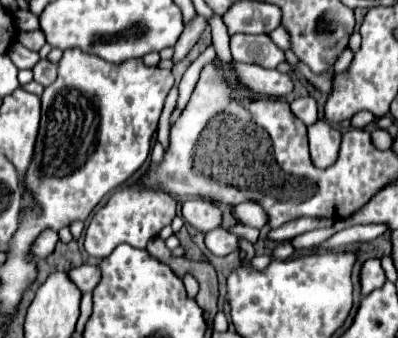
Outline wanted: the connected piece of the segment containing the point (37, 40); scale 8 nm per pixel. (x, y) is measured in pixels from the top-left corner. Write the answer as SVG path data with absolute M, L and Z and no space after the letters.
M34 30L34 32L22 32L22 34L18 34L18 42L20 42L20 44L24 44L28 50L34 50L34 52L38 52L38 50L46 44L44 34L42 34L40 30Z

